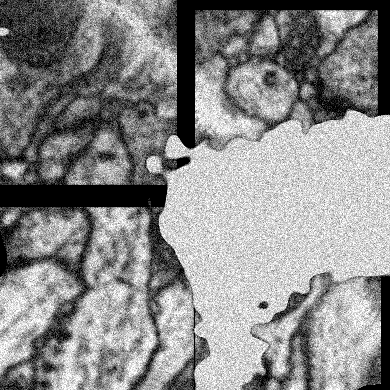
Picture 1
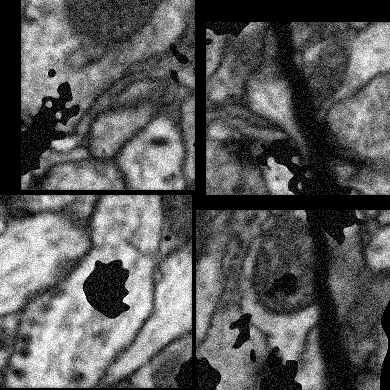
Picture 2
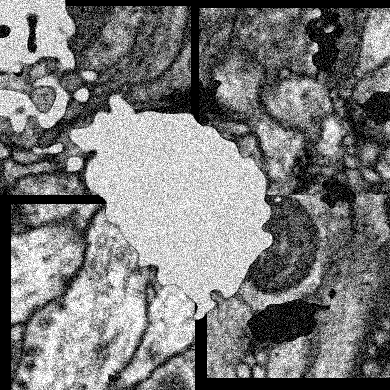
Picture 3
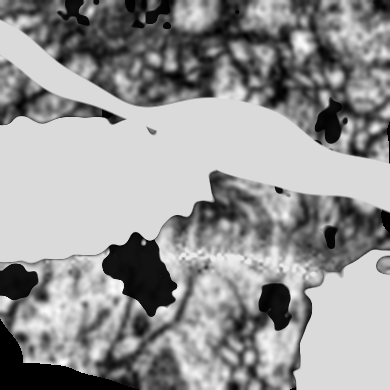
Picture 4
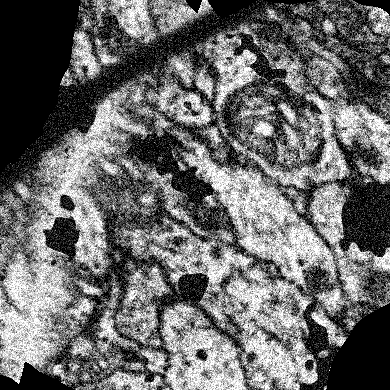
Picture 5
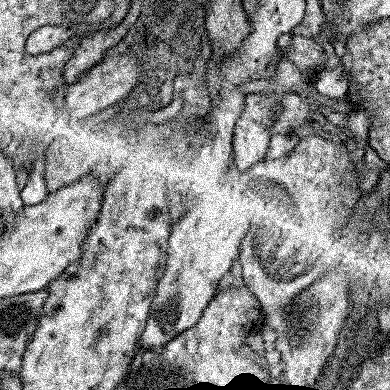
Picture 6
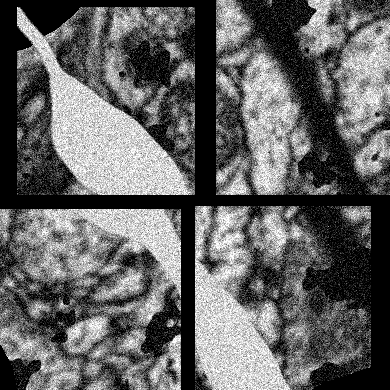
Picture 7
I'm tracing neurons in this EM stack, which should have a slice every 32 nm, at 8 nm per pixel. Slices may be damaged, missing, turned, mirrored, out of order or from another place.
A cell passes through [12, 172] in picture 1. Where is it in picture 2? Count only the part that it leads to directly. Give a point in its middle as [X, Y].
[62, 144]

